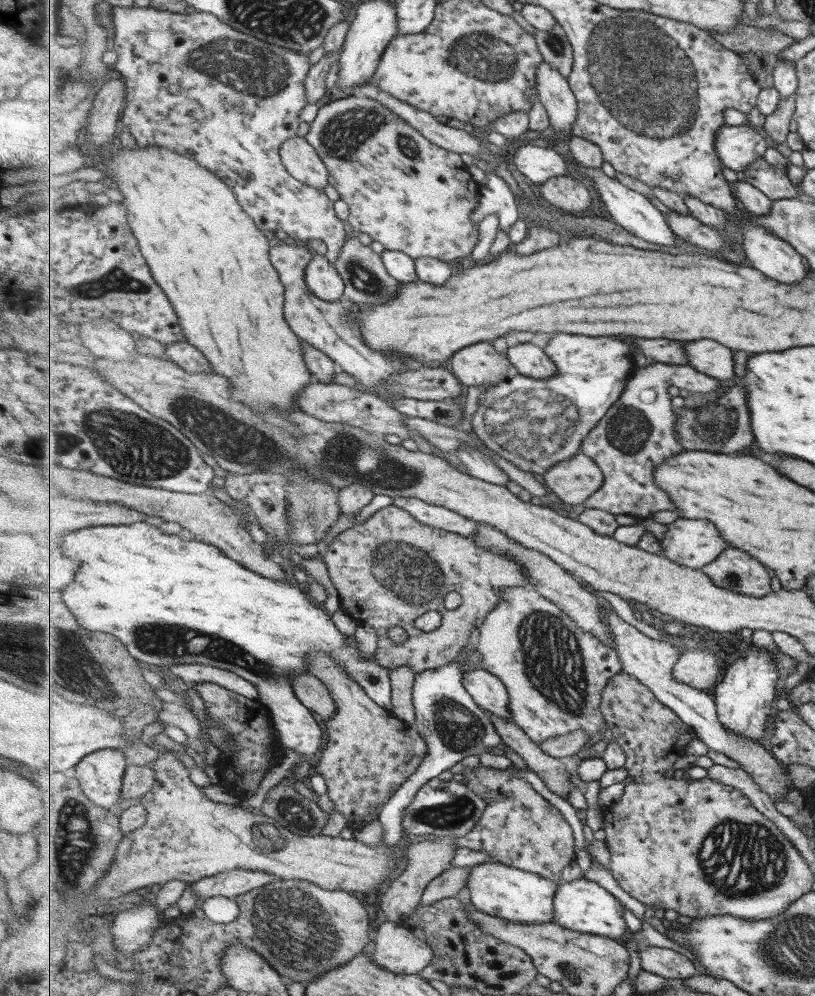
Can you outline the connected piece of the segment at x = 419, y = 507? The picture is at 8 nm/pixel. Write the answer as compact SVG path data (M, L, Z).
M398 497L393 501L393 505L411 513L415 519L425 525L461 536L473 538L482 525L438 504L427 504L419 498Z

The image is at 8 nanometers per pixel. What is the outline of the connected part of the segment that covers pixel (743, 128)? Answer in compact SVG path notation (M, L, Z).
M747 124L725 125L718 130L716 151L725 167L743 173L759 157L766 154L769 142Z

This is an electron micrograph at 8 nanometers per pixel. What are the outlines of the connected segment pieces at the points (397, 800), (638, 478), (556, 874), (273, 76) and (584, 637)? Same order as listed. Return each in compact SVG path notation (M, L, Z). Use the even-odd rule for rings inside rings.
M453 661L441 668L430 668L421 674L417 674L417 678L413 689L414 707L416 708L416 722L414 727L418 730L428 744L427 756L423 759L421 766L417 772L411 775L406 783L403 783L383 806L379 813L379 820L383 826L383 839L385 843L382 847L386 849L395 848L401 840L404 833L404 814L406 808L414 801L415 795L422 786L425 786L431 779L437 778L439 774L443 774L445 770L451 770L455 764L459 764L463 758L467 756L479 755L485 752L485 748L493 748L496 746L509 746L504 744L504 740L499 735L495 725L492 723L490 716L486 710L481 708L471 696L471 693L463 684L463 677L466 665L462 661Z
M655 362L644 367L636 366L621 398L607 411L598 426L583 441L581 452L591 457L604 473L603 487L583 504L585 508L598 508L613 515L629 515L645 519L651 518L655 512L670 511L674 512L679 519L683 518L683 513L676 508L676 503L671 501L669 493L663 491L655 483L655 470L659 464L663 464L671 456L687 452L678 441L678 415L671 406L671 397L667 392L671 386L680 388L681 392L686 394L705 395L717 390L721 386L721 380L703 374L689 364L674 365Z
M482 766L476 768L464 767L463 782L487 803L486 811L477 823L477 826L465 836L459 836L456 844L461 848L472 848L473 850L484 850L487 854L498 858L499 863L511 865L527 872L539 873L541 876L560 884L563 882L561 874L563 868L567 868L575 860L575 840L573 840L573 828L567 822L567 818L561 814L559 808L555 808L549 800L545 800L525 778L515 776L516 768L495 769Z
M115 6L111 14L115 32L113 50L118 54L113 74L125 77L128 86L126 108L120 122L129 128L137 146L167 147L190 155L234 188L238 201L259 228L283 230L289 237L299 240L324 240L328 244L327 257L334 264L343 252L347 236L345 222L335 210L335 201L323 189L297 180L283 164L281 156L283 143L298 135L299 116L309 103L305 81L312 65L307 55L243 34L210 13L173 14L149 7ZM167 78L171 78L171 86L177 86L181 92L171 94ZM165 110L169 110L169 126L161 126Z
M511 588L511 590L503 592L503 600L497 603L496 607L479 624L476 650L484 656L481 667L489 672L495 673L495 676L498 676L506 684L510 692L511 719L536 743L543 742L549 738L571 734L577 732L577 730L585 730L591 738L597 736L599 733L604 734L607 726L605 726L605 718L601 714L601 696L603 696L603 690L605 690L607 682L615 674L619 674L622 671L622 662L618 652L612 646L603 644L603 641L599 637L591 635L590 632L585 632L576 620L573 620L566 612L563 612L562 608L559 608L559 605L543 597L534 588Z

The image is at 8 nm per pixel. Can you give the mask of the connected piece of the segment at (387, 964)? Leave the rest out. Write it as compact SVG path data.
M387 921L377 926L373 962L395 974L420 975L435 959L435 952L410 929Z

